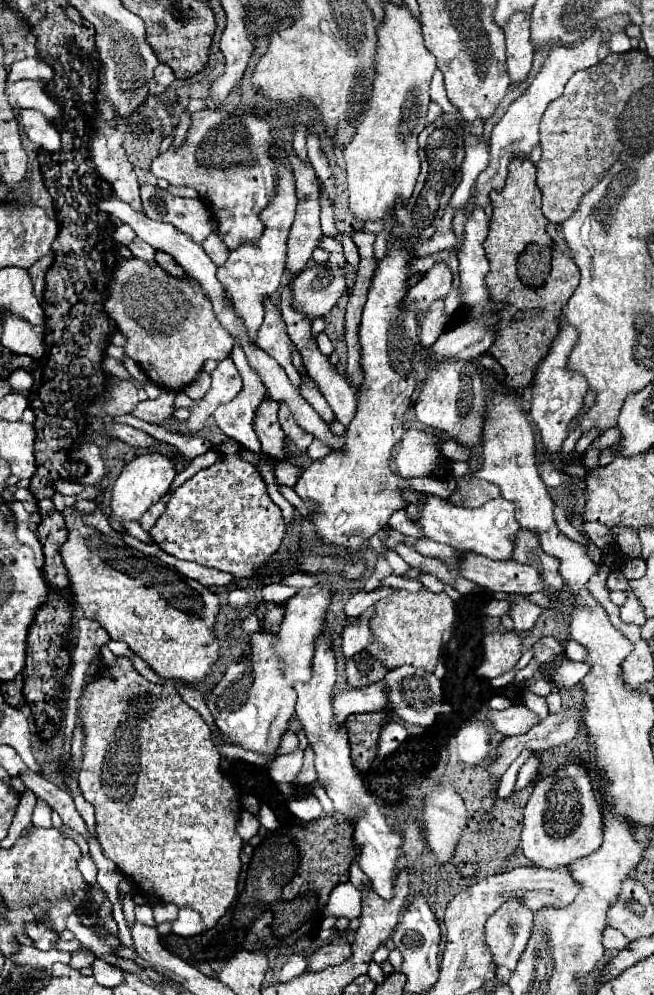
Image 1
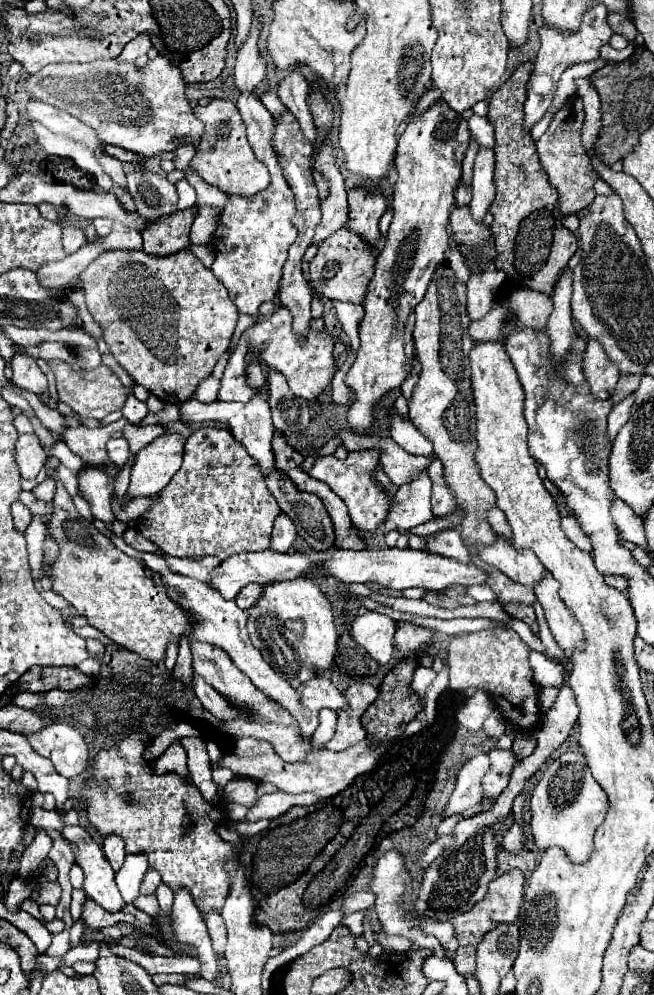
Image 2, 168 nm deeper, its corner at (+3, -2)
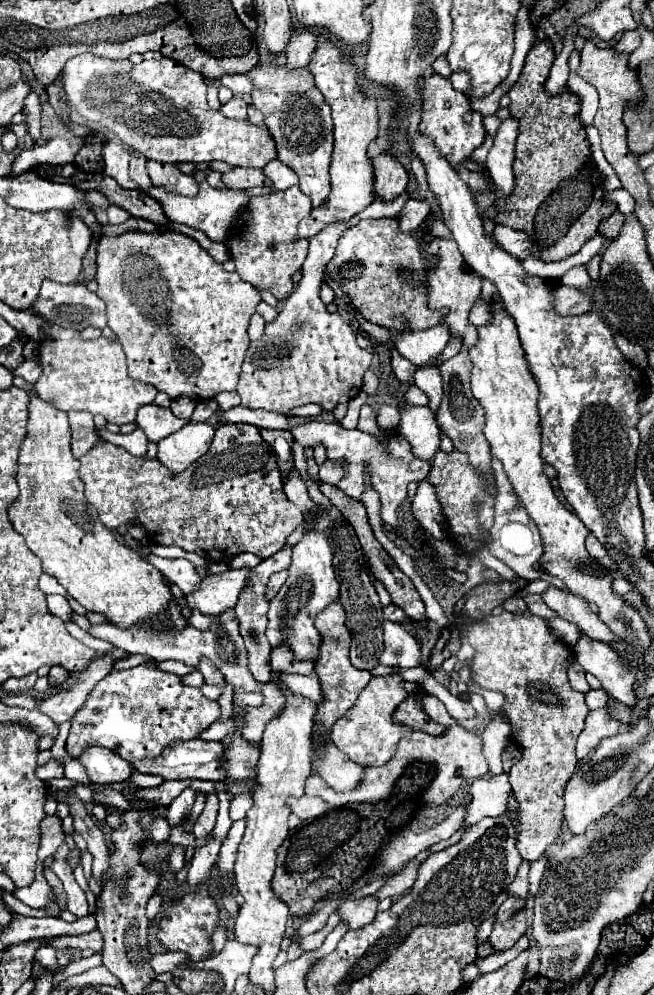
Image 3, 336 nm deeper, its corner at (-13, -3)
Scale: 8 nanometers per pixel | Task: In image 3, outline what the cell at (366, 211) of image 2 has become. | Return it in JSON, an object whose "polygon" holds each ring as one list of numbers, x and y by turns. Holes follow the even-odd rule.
{"polygon":[[380,154,372,160,374,168,374,194,376,198,388,202,406,192,408,186,408,172,402,168,398,160,388,154]]}

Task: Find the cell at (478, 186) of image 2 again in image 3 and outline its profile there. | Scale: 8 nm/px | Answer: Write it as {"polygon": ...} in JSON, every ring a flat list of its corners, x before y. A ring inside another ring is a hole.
{"polygon":[[514,118,502,120,498,134,494,138,494,146,488,152,486,168,490,172,494,194,498,200,508,198,508,194,514,190,514,174,512,174,512,162,514,162,514,142,518,136,518,122]]}

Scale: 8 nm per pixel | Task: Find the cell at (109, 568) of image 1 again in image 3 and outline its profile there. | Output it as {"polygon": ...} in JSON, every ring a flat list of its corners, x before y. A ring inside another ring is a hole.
{"polygon":[[34,388,28,390,28,398,30,398,28,436,20,452,16,474,20,496,18,502,8,510,12,526,26,538,28,548,42,560,44,572,56,576,58,582,68,590,68,594,72,594,88,612,100,612,106,616,108,622,120,628,130,628,148,616,168,612,172,602,172,588,168,586,164,576,132,548,118,544,112,532,106,526,102,526,96,508,86,500,84,482,78,476,78,460,70,452,72,430,68,424,68,414,56,408,52,402,44,400]]}

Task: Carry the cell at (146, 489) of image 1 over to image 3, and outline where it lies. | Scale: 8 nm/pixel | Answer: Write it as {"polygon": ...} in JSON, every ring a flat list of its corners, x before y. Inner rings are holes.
{"polygon":[[186,424,158,442,158,460,170,474,178,476,210,448,212,438,214,428,210,424]]}

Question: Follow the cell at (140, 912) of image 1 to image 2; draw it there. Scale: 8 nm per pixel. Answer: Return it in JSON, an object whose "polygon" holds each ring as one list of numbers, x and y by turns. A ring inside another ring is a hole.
{"polygon":[[128,853,126,855,124,865,116,873,116,885,126,903,132,903,138,897,140,883,142,883,142,877,146,871,148,871,148,859,144,853,134,853,134,855]]}

